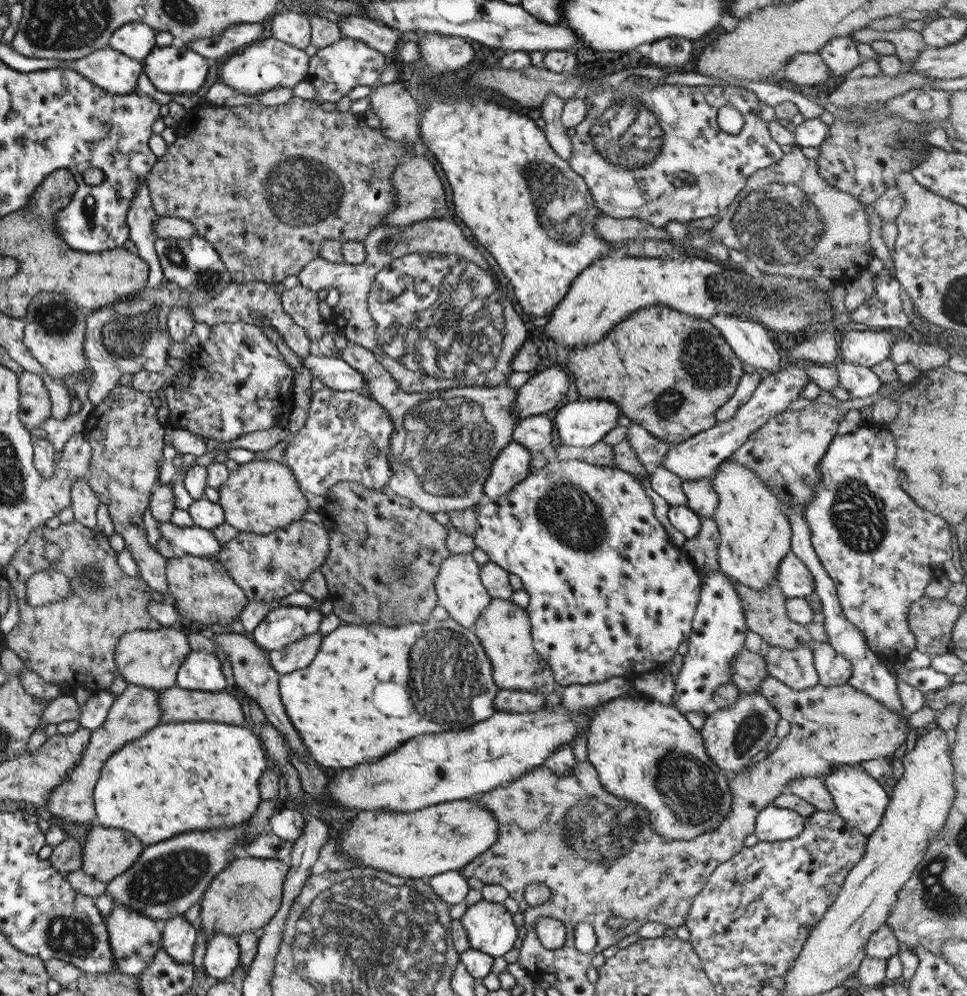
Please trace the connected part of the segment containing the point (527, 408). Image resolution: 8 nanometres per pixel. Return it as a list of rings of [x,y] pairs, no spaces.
[[[559,366],[538,372],[519,388],[510,411],[519,421],[531,415],[545,413],[563,401],[567,392],[567,376]]]

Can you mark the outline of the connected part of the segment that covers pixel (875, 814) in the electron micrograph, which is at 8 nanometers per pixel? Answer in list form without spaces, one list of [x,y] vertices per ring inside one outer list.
[[[839,764],[839,766],[833,766],[831,771],[825,775],[823,784],[831,795],[835,813],[846,825],[857,830],[866,838],[877,829],[884,814],[885,806],[889,802],[889,797],[883,791],[881,784],[877,783],[877,780],[867,775],[857,765]]]

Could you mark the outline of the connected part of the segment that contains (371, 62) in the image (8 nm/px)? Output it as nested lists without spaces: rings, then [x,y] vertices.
[[[341,37],[329,46],[318,48],[313,56],[308,57],[304,80],[313,86],[318,101],[336,102],[354,86],[375,86],[384,64],[385,57],[378,50],[360,40]]]

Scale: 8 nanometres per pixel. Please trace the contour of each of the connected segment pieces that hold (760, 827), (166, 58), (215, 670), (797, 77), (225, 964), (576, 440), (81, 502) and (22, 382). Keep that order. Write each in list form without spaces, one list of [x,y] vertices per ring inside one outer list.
[[[767,804],[755,818],[754,833],[758,841],[769,844],[796,838],[805,824],[806,817],[793,813],[793,810]]]
[[[177,43],[161,48],[154,46],[143,61],[145,61],[145,70],[143,72],[151,84],[159,92],[165,92],[169,95],[171,93],[181,94],[182,92],[195,93],[203,86],[207,70],[213,64],[212,59],[205,58],[197,54],[193,49]]]
[[[190,650],[177,669],[175,686],[205,692],[225,690],[225,676],[221,672],[219,657],[203,650]]]
[[[795,53],[781,72],[784,81],[803,86],[820,86],[827,81],[829,70],[818,53]]]
[[[217,931],[207,937],[202,966],[207,975],[219,980],[233,974],[239,956],[235,938]]]
[[[577,399],[563,403],[553,415],[557,440],[565,446],[588,447],[602,440],[617,425],[620,411],[605,400]]]
[[[86,477],[73,482],[69,488],[70,507],[74,521],[87,528],[95,527],[95,509],[98,500],[86,482]]]
[[[23,371],[21,374],[16,375],[18,378],[18,406],[20,412],[17,415],[19,421],[23,423],[25,429],[30,431],[33,428],[41,427],[41,423],[50,415],[50,399],[43,385],[42,375],[32,374],[31,372]]]

